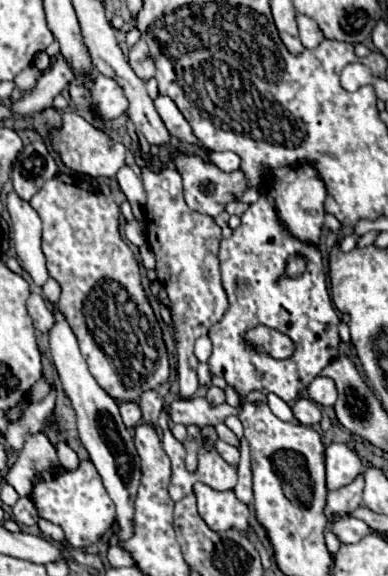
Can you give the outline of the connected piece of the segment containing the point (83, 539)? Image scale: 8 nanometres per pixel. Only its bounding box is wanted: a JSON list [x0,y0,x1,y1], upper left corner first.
[31,460,115,548]

